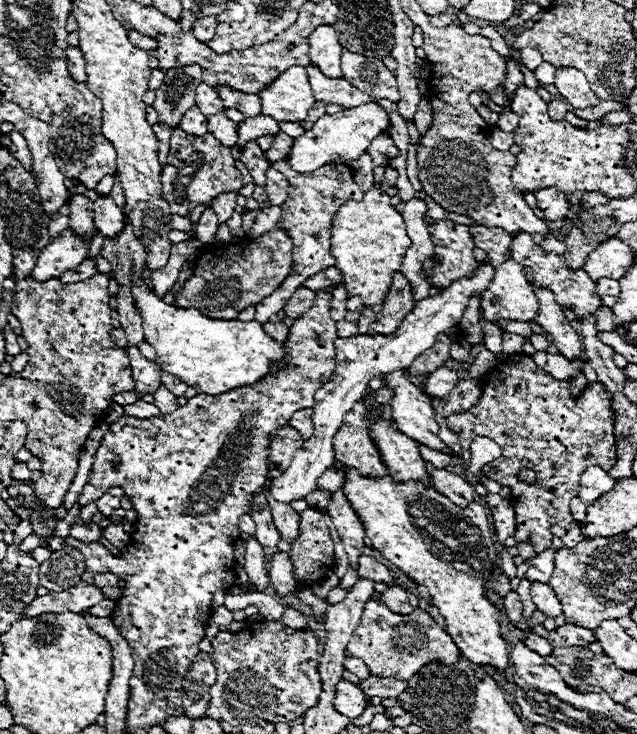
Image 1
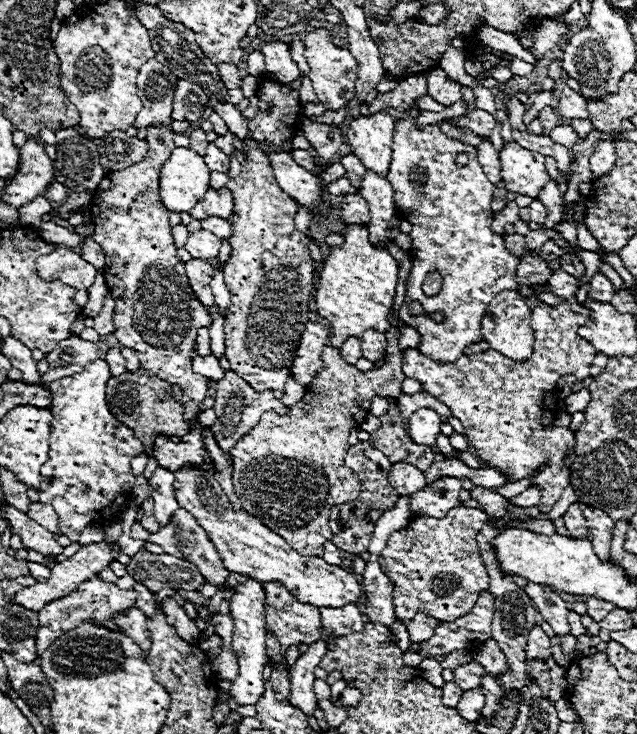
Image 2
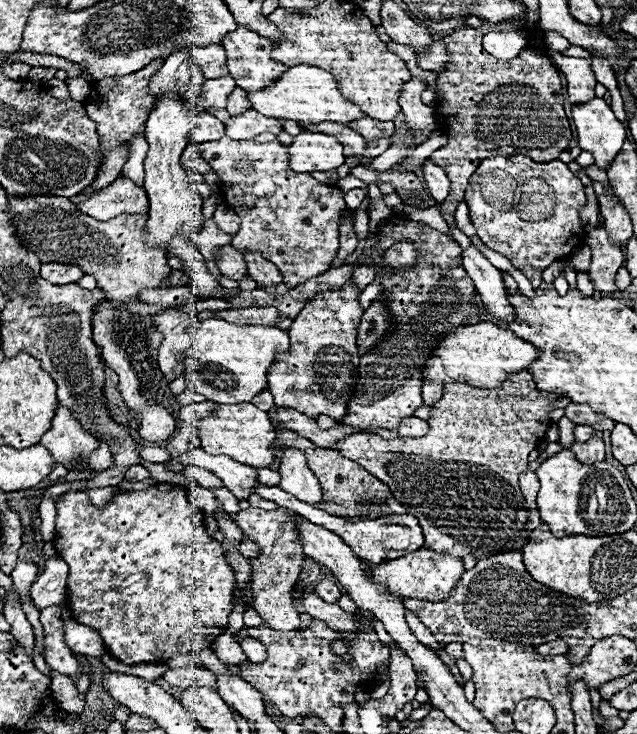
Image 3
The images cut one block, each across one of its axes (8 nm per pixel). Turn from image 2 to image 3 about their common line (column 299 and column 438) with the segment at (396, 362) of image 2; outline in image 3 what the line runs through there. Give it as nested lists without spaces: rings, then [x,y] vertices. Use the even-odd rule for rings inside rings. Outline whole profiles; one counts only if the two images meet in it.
[[[516,374],[496,390],[474,388],[468,384],[446,384],[444,396],[432,406],[428,420],[430,430],[422,438],[384,440],[378,434],[358,432],[336,444],[346,458],[352,458],[384,482],[396,500],[420,520],[426,546],[464,558],[472,554],[476,560],[500,552],[522,552],[526,544],[526,526],[530,510],[520,490],[518,476],[528,468],[528,454],[540,446],[550,426],[550,412],[558,394],[544,394],[536,390],[532,374]]]

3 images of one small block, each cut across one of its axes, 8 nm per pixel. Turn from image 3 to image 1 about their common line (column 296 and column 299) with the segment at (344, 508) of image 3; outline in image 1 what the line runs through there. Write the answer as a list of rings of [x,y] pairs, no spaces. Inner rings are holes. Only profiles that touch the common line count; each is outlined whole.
[[[282,426],[276,434],[276,438],[272,440],[272,450],[268,456],[268,476],[270,478],[278,478],[282,476],[282,472],[290,466],[296,450],[300,450],[302,446],[302,438],[296,430],[292,430],[292,426]]]

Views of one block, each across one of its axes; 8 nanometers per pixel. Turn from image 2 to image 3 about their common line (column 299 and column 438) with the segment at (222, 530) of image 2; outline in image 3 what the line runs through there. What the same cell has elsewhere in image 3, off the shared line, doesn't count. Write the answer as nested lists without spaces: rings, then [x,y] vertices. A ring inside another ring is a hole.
[[[420,548],[412,554],[390,560],[386,564],[370,564],[370,568],[368,568],[370,578],[374,582],[386,586],[390,590],[390,594],[396,594],[400,598],[420,598],[420,600],[432,600],[432,602],[446,598],[450,594],[450,590],[454,590],[462,572],[464,572],[464,566],[462,566],[460,558],[454,558],[450,554],[440,554],[430,548]]]

